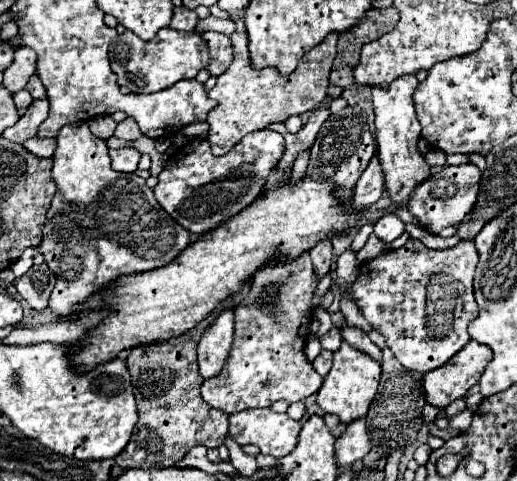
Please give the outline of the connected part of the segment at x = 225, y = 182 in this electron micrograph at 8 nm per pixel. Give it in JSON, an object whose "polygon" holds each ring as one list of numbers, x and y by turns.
{"polygon":[[271,129,245,135,229,153,221,157,211,153,207,141,195,139,179,155,171,157,165,169,159,173,159,183,153,189,155,199,189,233,207,233,239,215,261,195,271,169,279,163,283,153,283,135]]}

